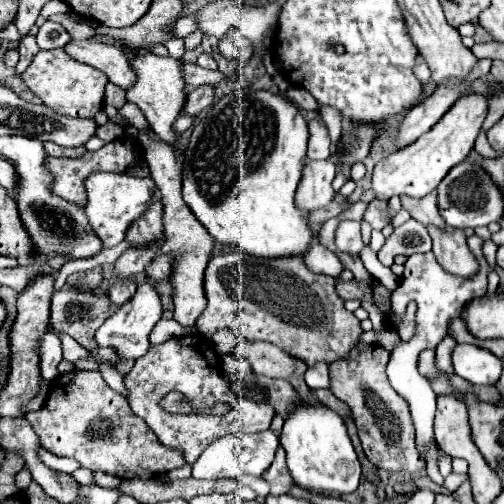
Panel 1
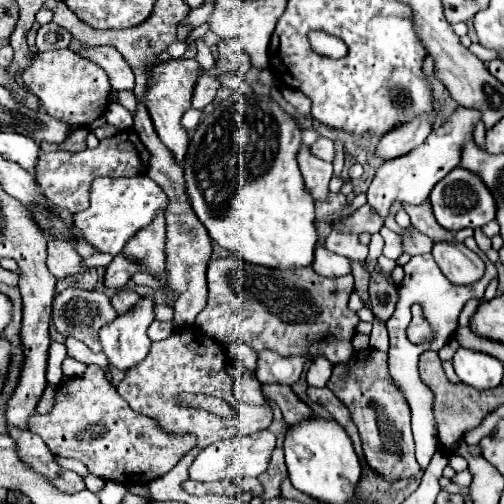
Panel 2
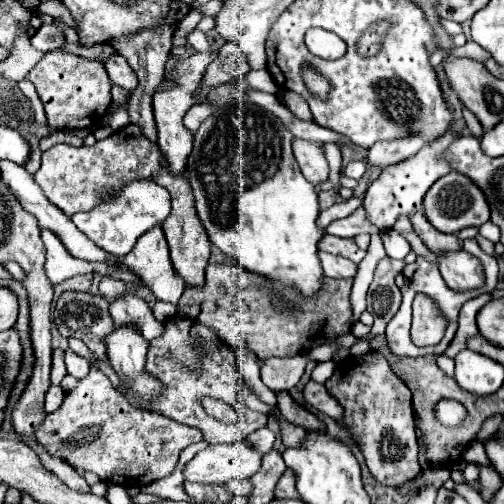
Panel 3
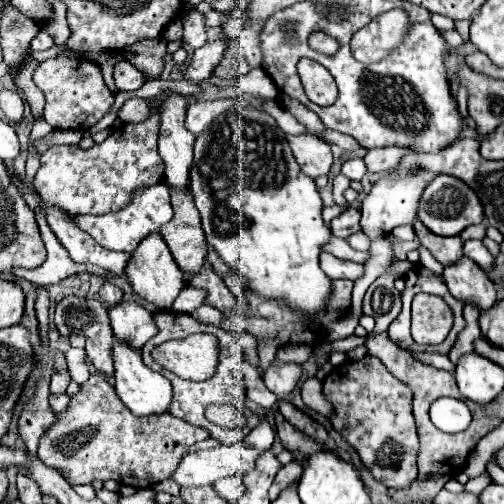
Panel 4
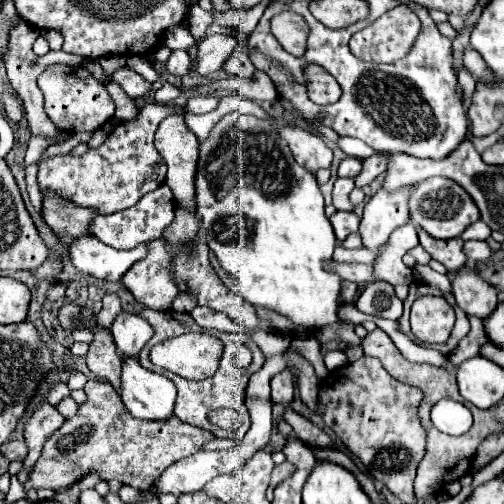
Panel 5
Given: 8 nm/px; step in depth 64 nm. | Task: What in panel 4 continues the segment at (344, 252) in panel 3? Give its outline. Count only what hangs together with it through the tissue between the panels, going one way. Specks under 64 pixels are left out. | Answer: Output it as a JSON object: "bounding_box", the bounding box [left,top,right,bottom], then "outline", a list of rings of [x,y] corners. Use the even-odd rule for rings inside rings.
{"bounding_box":[324,238,370,264],"outline":[[[332,238],[330,244],[328,244],[328,248],[324,248],[324,252],[330,252],[330,254],[334,254],[340,260],[350,260],[350,262],[360,262],[360,264],[364,264],[370,258],[370,252],[352,250],[348,246],[348,242],[342,240],[342,238]]]}

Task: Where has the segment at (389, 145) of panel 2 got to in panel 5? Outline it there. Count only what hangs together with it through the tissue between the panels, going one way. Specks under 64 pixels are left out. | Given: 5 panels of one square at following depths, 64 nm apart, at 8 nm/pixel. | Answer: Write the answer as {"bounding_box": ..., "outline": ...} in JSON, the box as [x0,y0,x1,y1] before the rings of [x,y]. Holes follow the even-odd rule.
{"bounding_box":[354,156,386,188],"outline":[[[370,156],[370,158],[366,158],[362,162],[360,174],[354,178],[356,188],[370,186],[376,180],[376,176],[380,176],[382,172],[386,172],[386,164],[384,164],[384,158],[382,156]]]}

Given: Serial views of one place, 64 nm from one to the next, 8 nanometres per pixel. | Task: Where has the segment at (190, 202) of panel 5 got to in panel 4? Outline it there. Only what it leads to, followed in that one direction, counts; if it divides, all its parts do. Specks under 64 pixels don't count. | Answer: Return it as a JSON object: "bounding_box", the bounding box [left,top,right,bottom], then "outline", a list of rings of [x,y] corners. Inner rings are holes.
{"bounding_box":[158,94,196,192],"outline":[[[170,94],[160,104],[160,136],[158,152],[166,164],[166,182],[186,192],[190,186],[190,168],[194,160],[194,142],[196,136],[186,130],[186,100],[184,96]]]}

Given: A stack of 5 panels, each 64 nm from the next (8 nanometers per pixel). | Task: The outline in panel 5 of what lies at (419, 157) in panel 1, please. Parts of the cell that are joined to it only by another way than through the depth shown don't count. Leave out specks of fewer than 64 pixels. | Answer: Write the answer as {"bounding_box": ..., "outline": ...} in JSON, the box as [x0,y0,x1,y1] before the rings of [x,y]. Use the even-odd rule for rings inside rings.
{"bounding_box":[360,186,412,256],"outline":[[[412,186],[402,188],[400,192],[388,194],[382,188],[366,202],[364,216],[360,220],[360,236],[364,246],[380,256],[382,248],[388,244],[390,234],[408,222],[408,196]]]}

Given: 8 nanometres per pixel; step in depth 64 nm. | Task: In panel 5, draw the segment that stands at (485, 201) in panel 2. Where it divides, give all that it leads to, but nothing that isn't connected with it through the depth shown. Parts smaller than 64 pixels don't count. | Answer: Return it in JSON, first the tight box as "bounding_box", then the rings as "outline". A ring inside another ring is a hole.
{"bounding_box":[408,176,480,240],"outline":[[[440,176],[416,184],[408,204],[410,204],[410,220],[438,240],[458,238],[470,224],[474,224],[480,218],[476,204],[472,204],[472,198],[464,192],[464,188],[460,188],[454,180]]]}

